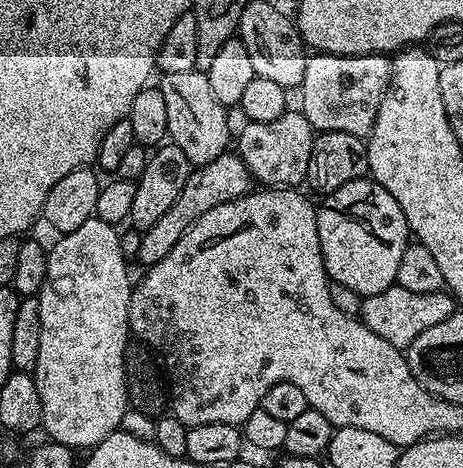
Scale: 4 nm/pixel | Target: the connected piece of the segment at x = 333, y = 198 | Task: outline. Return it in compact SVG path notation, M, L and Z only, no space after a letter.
M369 176L353 179L336 188L331 194L321 199L318 211L318 231L320 232L320 248L326 276L331 282L339 282L352 292L363 296L384 292L396 283L396 267L400 265L400 256L404 256L404 248L411 241L410 225L404 220L404 212L396 200L392 200L392 192Z

